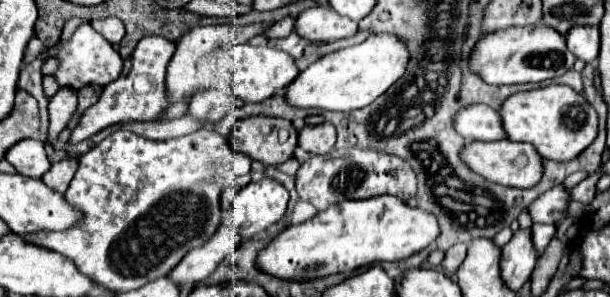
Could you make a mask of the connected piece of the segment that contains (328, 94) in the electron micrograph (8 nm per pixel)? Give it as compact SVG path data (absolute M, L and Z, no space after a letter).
M376 34L362 44L342 48L312 62L286 88L286 98L298 108L322 108L336 112L350 112L372 104L392 84L396 84L410 62L408 44L396 34Z

